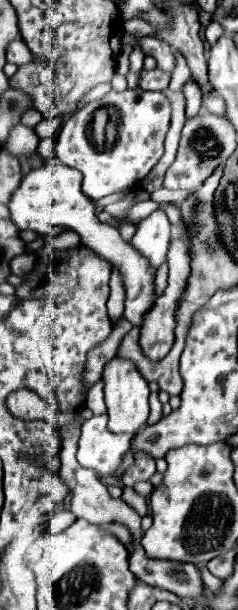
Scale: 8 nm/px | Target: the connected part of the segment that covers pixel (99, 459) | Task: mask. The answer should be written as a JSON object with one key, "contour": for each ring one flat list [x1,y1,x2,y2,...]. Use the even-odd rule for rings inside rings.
{"contour":[[107,414,93,416,81,426,77,460,81,466,95,470,101,478,109,478,119,470,123,454,131,448,131,438,131,434,111,434,107,430]]}

